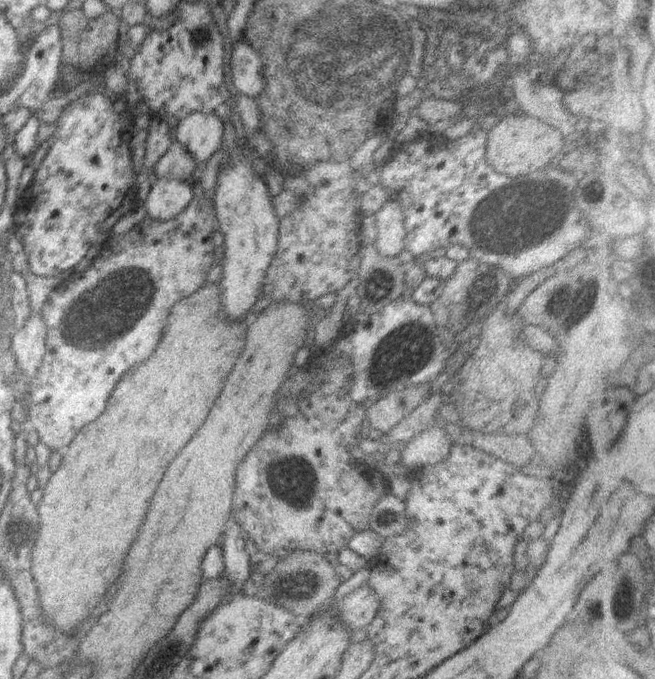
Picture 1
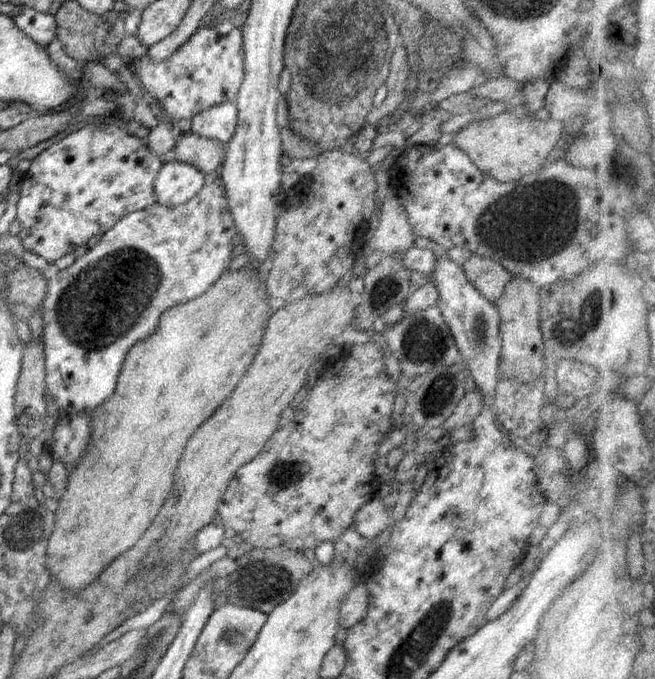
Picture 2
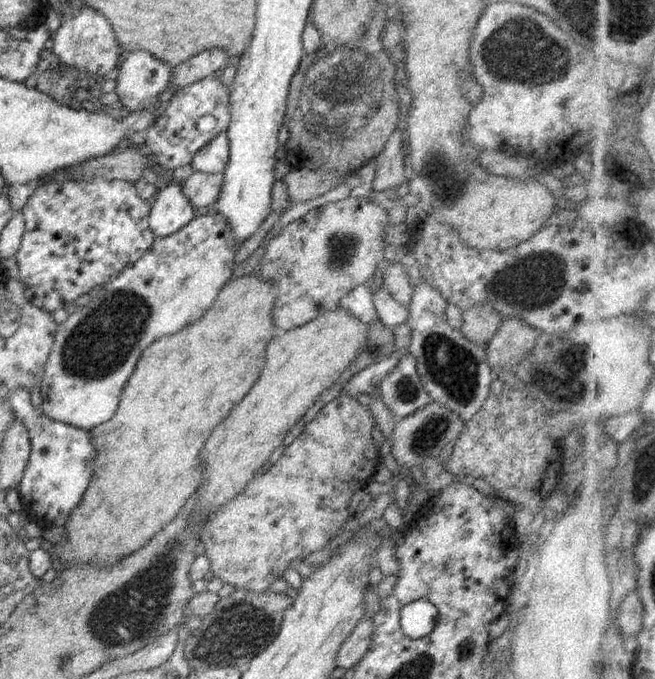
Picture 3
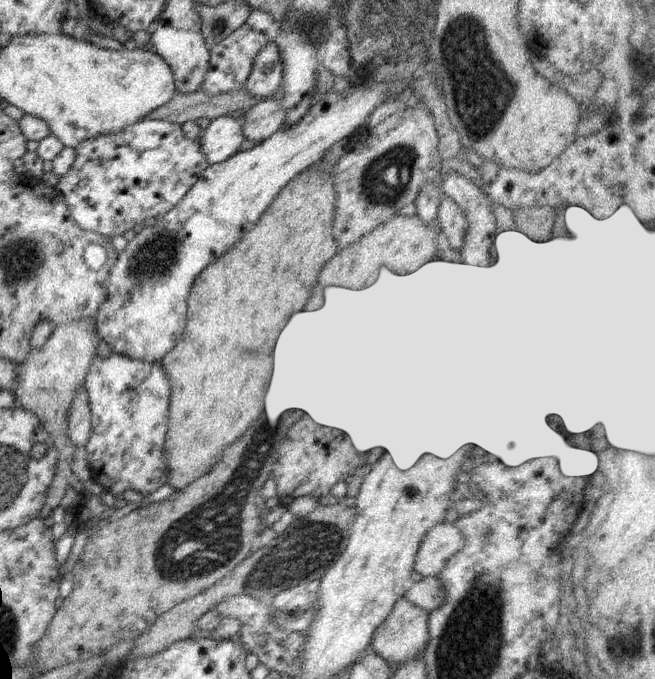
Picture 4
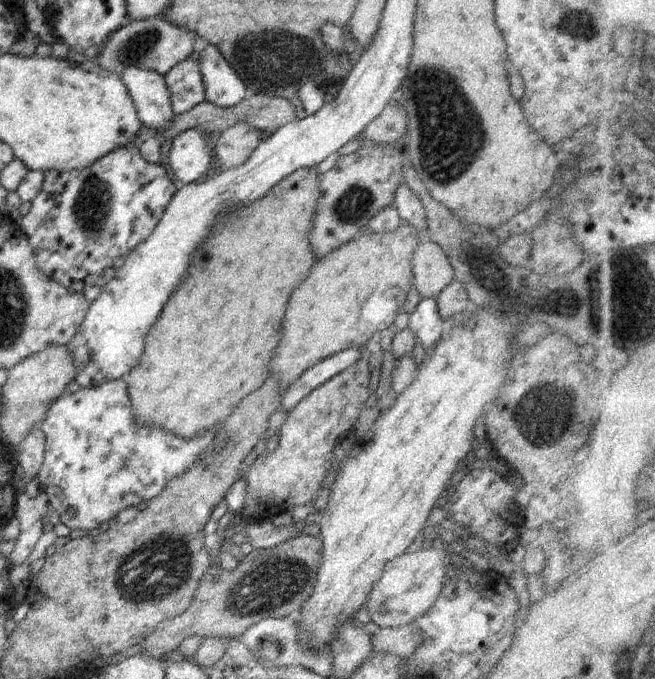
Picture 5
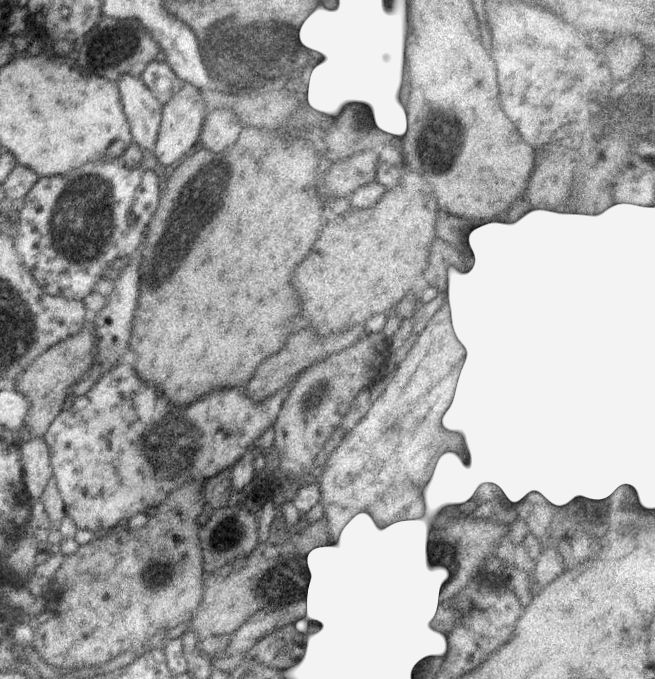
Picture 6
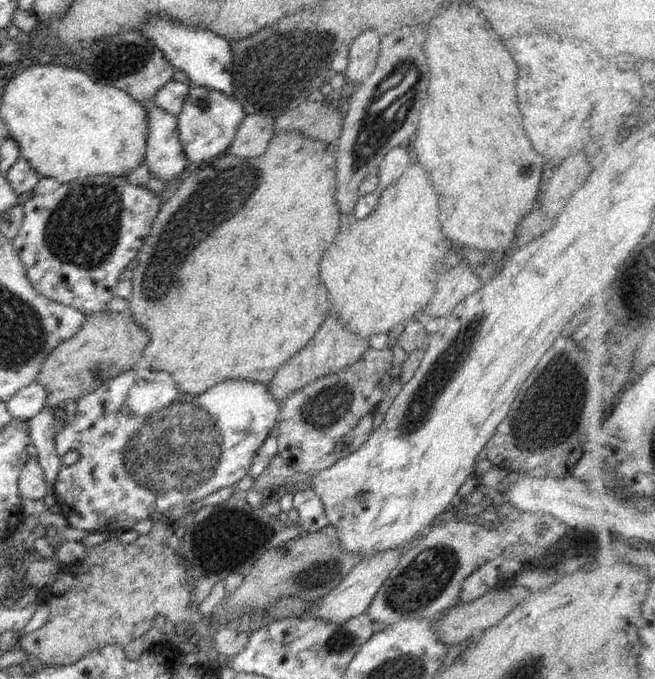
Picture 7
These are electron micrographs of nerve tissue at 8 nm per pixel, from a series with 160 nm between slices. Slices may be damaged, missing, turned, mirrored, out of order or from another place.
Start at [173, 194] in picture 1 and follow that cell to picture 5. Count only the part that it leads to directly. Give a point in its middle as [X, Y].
[191, 154]

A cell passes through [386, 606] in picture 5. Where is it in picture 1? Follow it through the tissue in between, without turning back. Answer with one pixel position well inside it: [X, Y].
[357, 611]

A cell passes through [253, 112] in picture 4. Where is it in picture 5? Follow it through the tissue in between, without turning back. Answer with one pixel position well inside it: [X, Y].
[236, 145]

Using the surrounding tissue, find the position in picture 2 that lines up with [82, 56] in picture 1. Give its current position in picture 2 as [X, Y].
[83, 50]

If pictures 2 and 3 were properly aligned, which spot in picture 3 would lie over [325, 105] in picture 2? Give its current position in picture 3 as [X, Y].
[321, 149]

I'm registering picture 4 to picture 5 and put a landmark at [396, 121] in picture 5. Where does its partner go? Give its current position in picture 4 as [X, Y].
[430, 83]

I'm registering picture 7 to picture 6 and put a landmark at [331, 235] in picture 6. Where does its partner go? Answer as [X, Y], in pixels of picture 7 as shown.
[342, 249]

